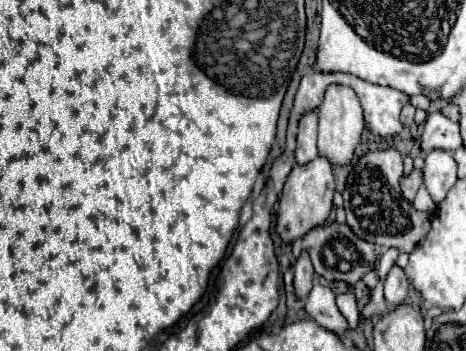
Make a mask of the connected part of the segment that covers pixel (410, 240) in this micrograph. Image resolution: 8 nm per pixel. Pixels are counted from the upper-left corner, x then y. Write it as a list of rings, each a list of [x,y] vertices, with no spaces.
[[[380,150],[364,154],[354,170],[348,174],[348,184],[344,190],[344,210],[346,226],[358,234],[358,238],[378,244],[378,246],[396,246],[402,252],[412,252],[430,230],[430,214],[418,212],[402,198],[400,192],[402,178],[402,158],[398,150]]]

